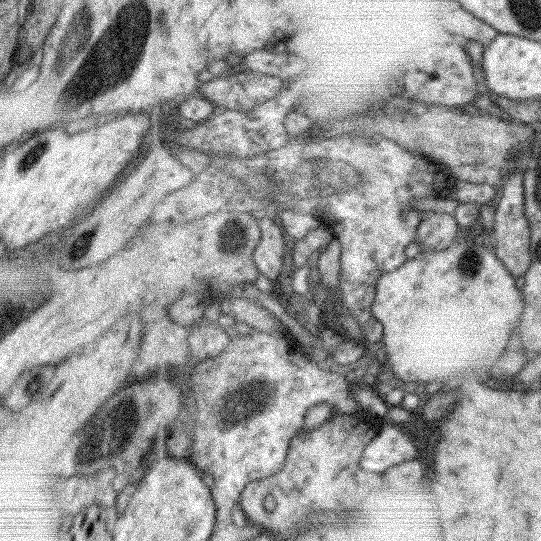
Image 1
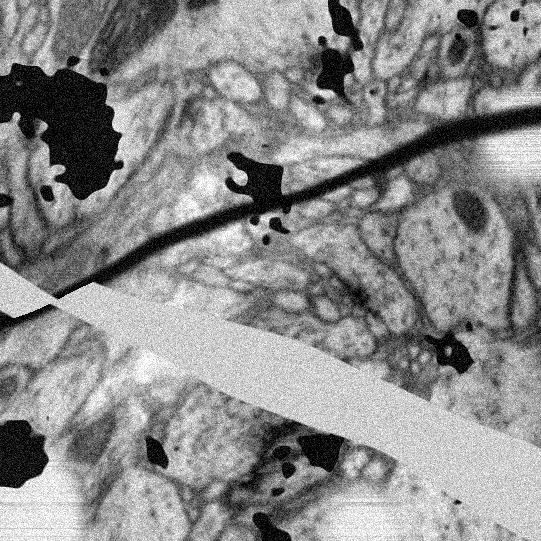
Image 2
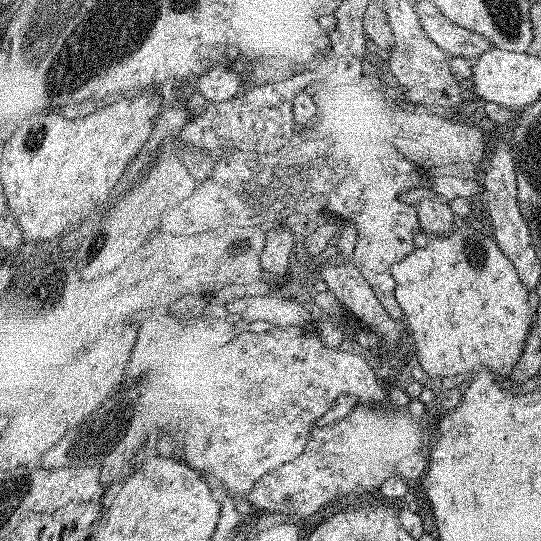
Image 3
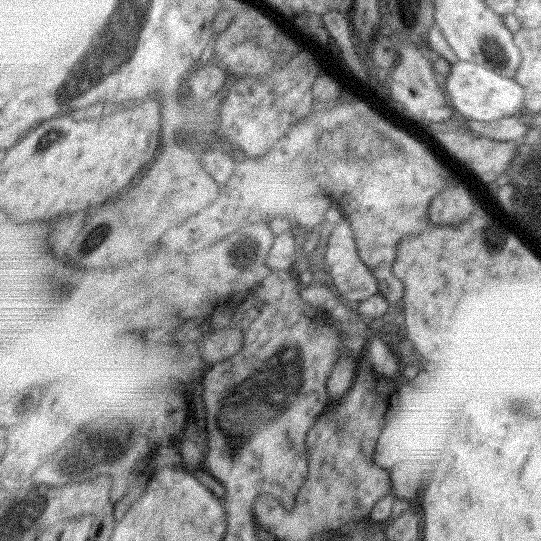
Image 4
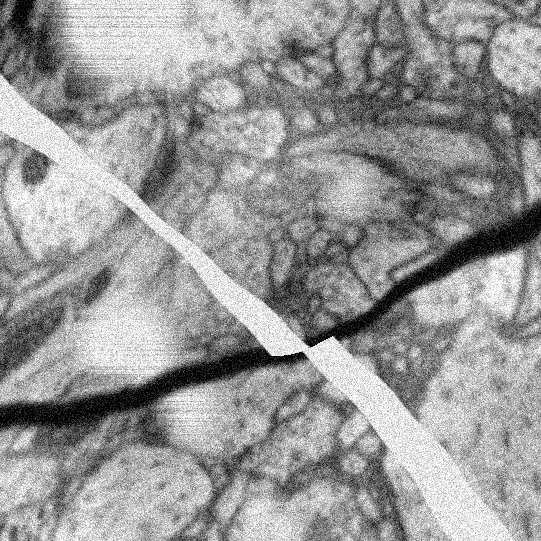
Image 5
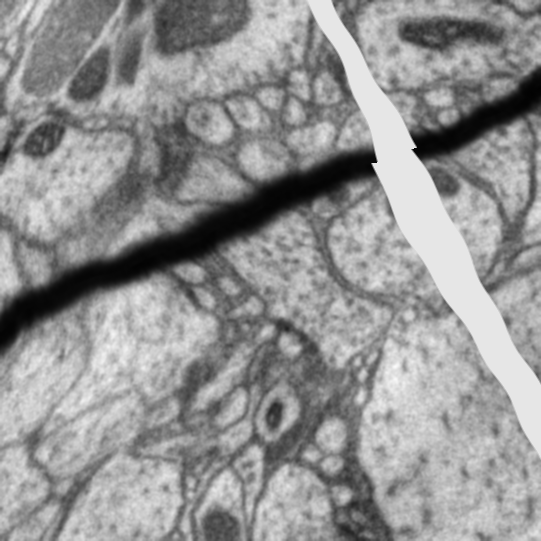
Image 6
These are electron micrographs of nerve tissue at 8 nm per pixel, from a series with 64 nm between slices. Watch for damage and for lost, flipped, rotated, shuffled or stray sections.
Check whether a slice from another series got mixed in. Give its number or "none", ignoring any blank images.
none

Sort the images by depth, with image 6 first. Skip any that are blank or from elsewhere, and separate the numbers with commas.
6, 2, 5, 3, 1, 4

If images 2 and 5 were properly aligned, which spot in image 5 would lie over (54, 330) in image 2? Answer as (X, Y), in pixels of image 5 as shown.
(72, 356)

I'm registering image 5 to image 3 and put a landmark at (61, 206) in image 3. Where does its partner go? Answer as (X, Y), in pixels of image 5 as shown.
(64, 239)

